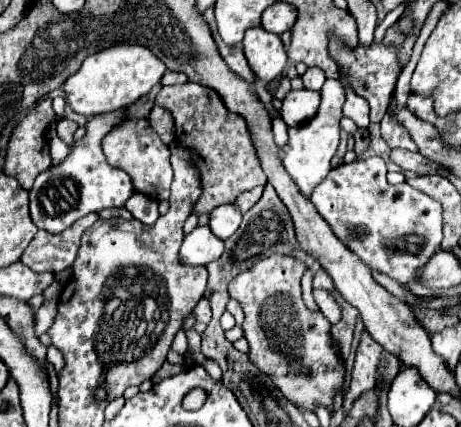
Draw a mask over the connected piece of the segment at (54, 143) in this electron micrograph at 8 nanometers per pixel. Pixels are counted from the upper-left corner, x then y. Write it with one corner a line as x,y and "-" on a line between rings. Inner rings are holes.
55,122
55,124
51,124
51,128
49,128
49,144
51,144
53,166
59,166
59,164
67,158
67,154
69,154
69,146
61,142
61,138
59,138
59,136
57,136
57,132
55,132
55,126
57,126
57,122

